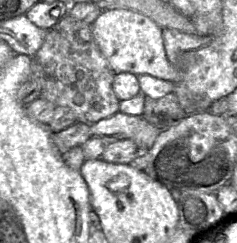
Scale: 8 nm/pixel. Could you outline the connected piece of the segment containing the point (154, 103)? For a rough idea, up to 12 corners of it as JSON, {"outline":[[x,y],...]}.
{"outline":[[172,92],[145,96],[142,116],[162,131],[186,113]]}

